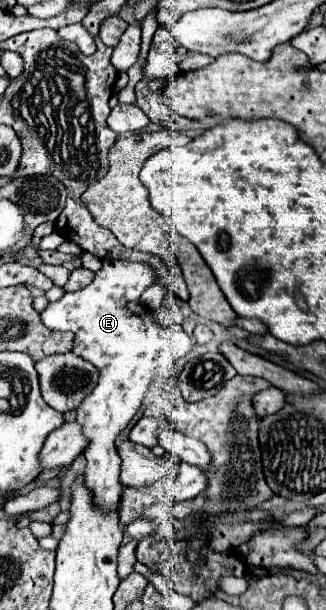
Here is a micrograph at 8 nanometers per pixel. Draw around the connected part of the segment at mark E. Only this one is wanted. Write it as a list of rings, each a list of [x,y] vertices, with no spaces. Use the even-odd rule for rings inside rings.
[[[104,260],[102,262],[102,270],[96,274],[94,282],[78,292],[66,292],[62,300],[52,302],[42,314],[42,322],[50,328],[50,330],[70,330],[74,332],[74,354],[92,362],[98,372],[98,386],[84,398],[84,402],[80,404],[80,408],[76,410],[76,422],[80,426],[84,426],[84,434],[88,436],[90,444],[84,450],[84,456],[88,460],[86,468],[84,468],[84,484],[92,496],[92,502],[104,512],[118,512],[120,508],[120,494],[122,494],[122,484],[118,480],[118,472],[120,472],[120,456],[116,452],[114,440],[116,436],[128,426],[128,422],[134,418],[134,414],[138,412],[146,392],[150,390],[152,382],[160,376],[160,380],[168,380],[172,378],[172,372],[176,368],[176,360],[184,358],[190,354],[192,350],[192,340],[186,336],[186,332],[178,326],[176,328],[168,328],[168,326],[160,326],[154,324],[150,318],[150,310],[144,308],[138,298],[140,294],[152,286],[156,280],[154,270],[146,264],[140,262],[118,262],[118,260]]]

